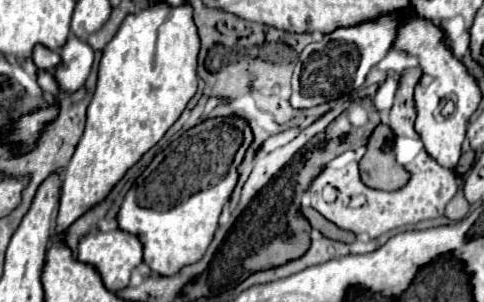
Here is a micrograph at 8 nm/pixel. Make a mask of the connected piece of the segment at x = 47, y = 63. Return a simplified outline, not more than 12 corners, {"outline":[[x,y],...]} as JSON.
{"outline":[[35,45],[31,61],[45,71],[61,61],[59,51]]}

